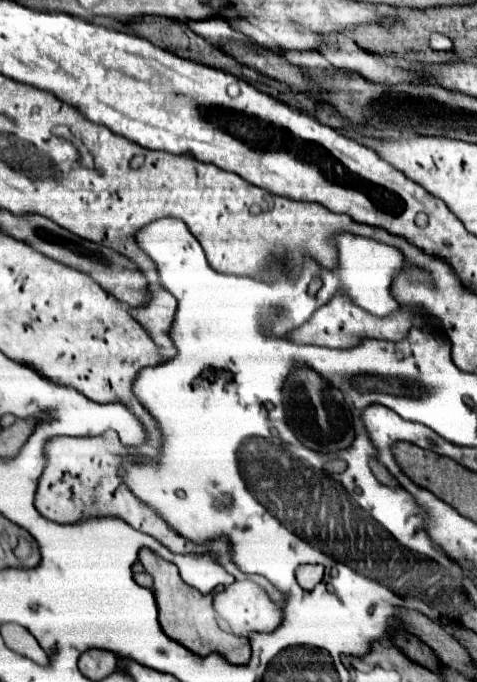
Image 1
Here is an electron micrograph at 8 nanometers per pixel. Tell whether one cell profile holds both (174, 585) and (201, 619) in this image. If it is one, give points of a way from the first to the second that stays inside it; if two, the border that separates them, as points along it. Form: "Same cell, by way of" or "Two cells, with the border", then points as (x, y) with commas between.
Same cell, by way of (184, 603)

